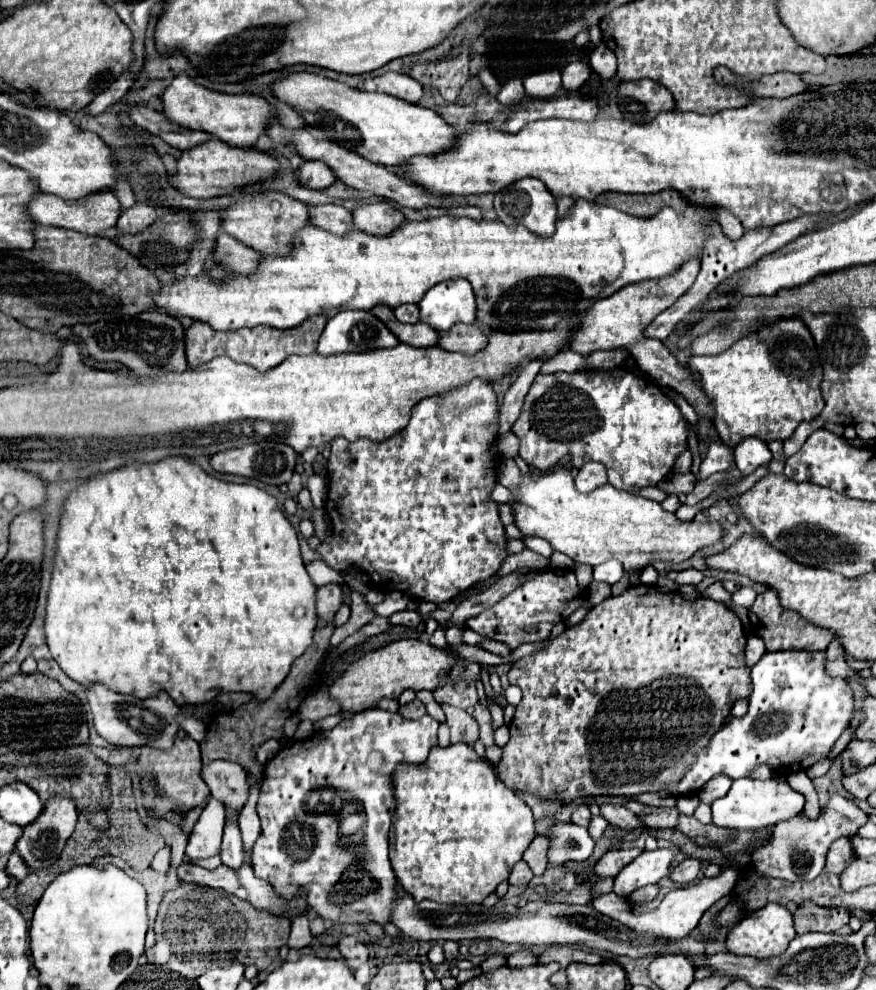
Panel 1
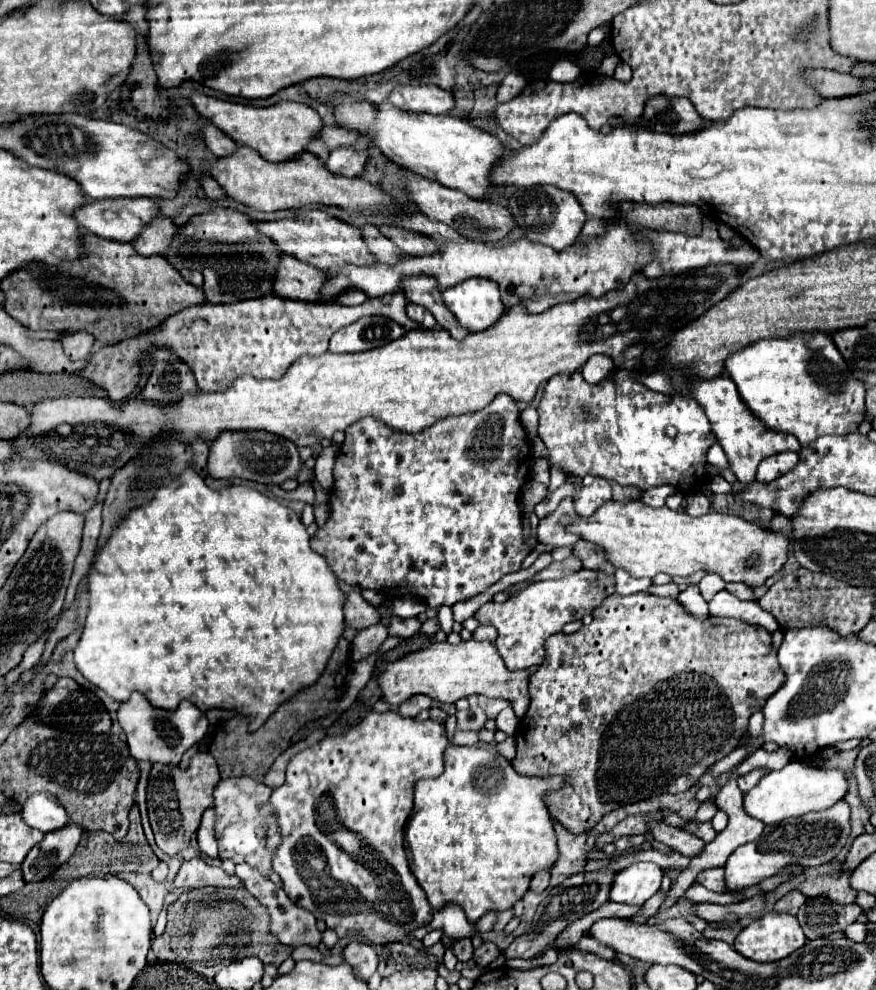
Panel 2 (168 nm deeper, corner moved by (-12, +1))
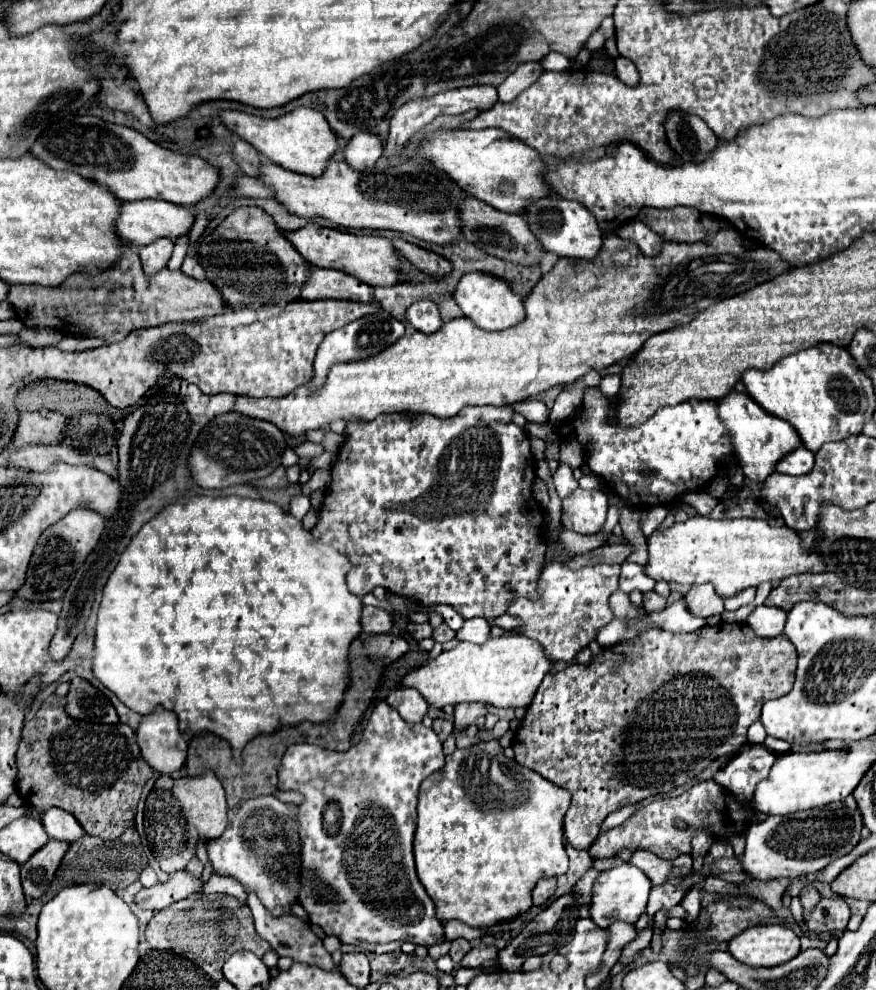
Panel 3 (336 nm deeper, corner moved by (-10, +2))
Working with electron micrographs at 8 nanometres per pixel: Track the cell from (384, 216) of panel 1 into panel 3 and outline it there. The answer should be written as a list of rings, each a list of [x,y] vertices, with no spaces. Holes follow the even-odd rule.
[[[392,238],[392,244],[398,250],[398,254],[402,254],[404,258],[408,258],[424,274],[444,276],[446,272],[452,270],[452,264],[446,258],[442,258],[440,254],[436,254],[436,252],[430,252],[426,248],[420,248],[416,244],[410,244],[410,242],[402,240],[402,238]]]

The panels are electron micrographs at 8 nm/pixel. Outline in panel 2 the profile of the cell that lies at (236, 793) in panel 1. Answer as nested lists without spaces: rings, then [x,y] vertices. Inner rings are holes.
[[[250,777],[224,779],[214,789],[214,811],[216,811],[214,833],[218,839],[220,859],[230,859],[234,863],[248,863],[250,867],[258,869],[264,877],[270,877],[272,855],[280,845],[278,819],[270,805],[270,795],[272,795],[270,787]]]

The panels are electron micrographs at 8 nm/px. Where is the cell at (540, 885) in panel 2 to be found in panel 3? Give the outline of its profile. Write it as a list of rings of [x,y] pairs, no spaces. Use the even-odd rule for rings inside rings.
[[[542,878],[532,890],[534,904],[544,904],[556,892],[556,878]]]

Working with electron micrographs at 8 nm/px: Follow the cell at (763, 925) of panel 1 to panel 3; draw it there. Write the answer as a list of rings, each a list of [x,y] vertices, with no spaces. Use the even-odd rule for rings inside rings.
[[[782,924],[752,926],[728,942],[728,952],[748,966],[778,966],[800,952],[800,938]]]

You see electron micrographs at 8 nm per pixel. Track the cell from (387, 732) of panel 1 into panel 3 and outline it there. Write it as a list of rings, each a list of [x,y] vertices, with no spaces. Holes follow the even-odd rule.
[[[380,702],[372,710],[358,744],[346,752],[334,752],[314,744],[288,746],[278,770],[278,788],[304,796],[296,812],[302,838],[298,902],[308,912],[312,924],[318,924],[326,934],[334,934],[346,944],[410,940],[432,946],[444,940],[442,922],[436,918],[434,902],[416,876],[412,854],[418,788],[426,776],[442,766],[444,752],[436,732],[422,722],[404,722],[386,702]]]

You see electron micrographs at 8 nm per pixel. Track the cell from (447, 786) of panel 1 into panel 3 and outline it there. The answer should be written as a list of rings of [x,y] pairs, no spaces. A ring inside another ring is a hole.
[[[496,740],[480,742],[480,744],[456,750],[454,754],[446,756],[444,768],[430,774],[420,786],[418,824],[416,824],[416,834],[414,834],[414,838],[416,838],[414,840],[416,874],[420,878],[420,884],[424,886],[424,890],[428,892],[428,896],[432,898],[432,902],[436,906],[436,918],[442,920],[442,922],[460,920],[460,922],[464,922],[468,926],[474,926],[474,928],[486,928],[486,926],[492,926],[496,922],[510,920],[510,918],[516,918],[518,914],[524,914],[532,906],[532,896],[530,894],[532,894],[532,888],[536,886],[536,882],[540,878],[560,876],[568,870],[568,856],[566,856],[566,848],[564,848],[564,830],[562,830],[562,820],[564,820],[564,814],[568,810],[568,804],[570,804],[570,794],[564,788],[554,786],[552,782],[548,782],[546,778],[536,774],[534,770],[530,770],[526,766],[520,766],[514,760],[508,760],[504,756],[502,746]]]

